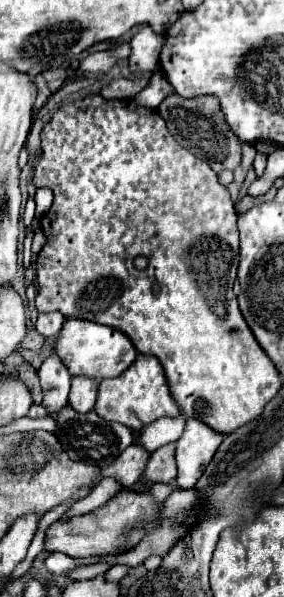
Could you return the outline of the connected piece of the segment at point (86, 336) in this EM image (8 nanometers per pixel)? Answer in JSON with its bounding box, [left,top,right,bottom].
[53,318,137,380]

